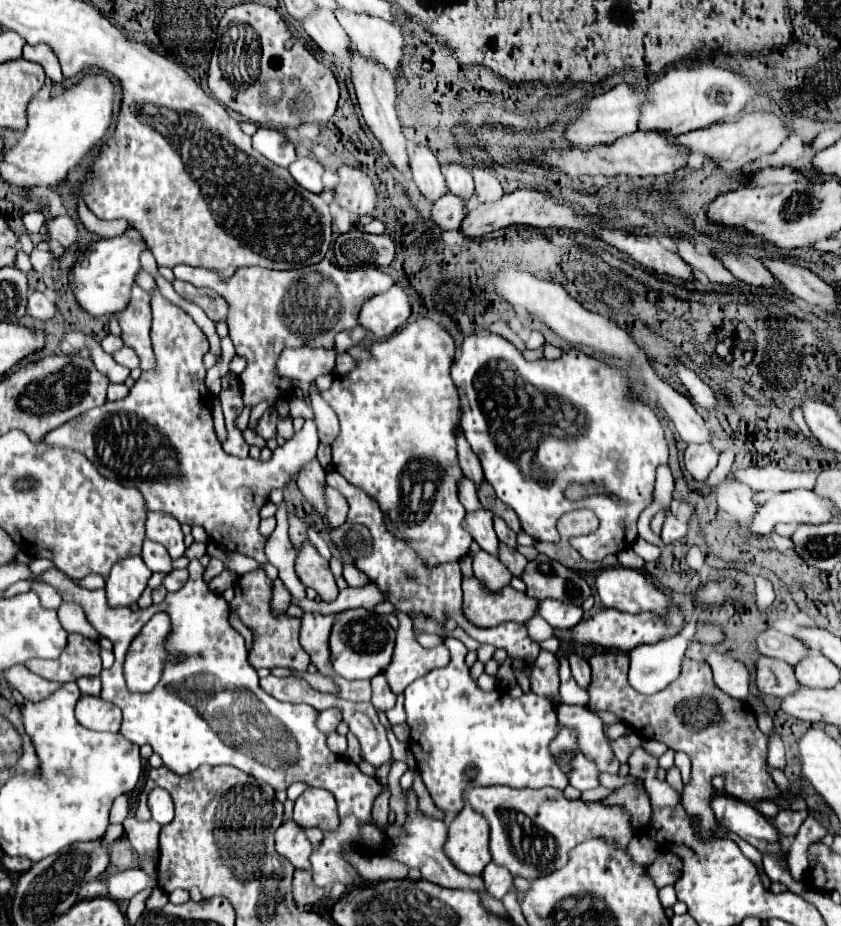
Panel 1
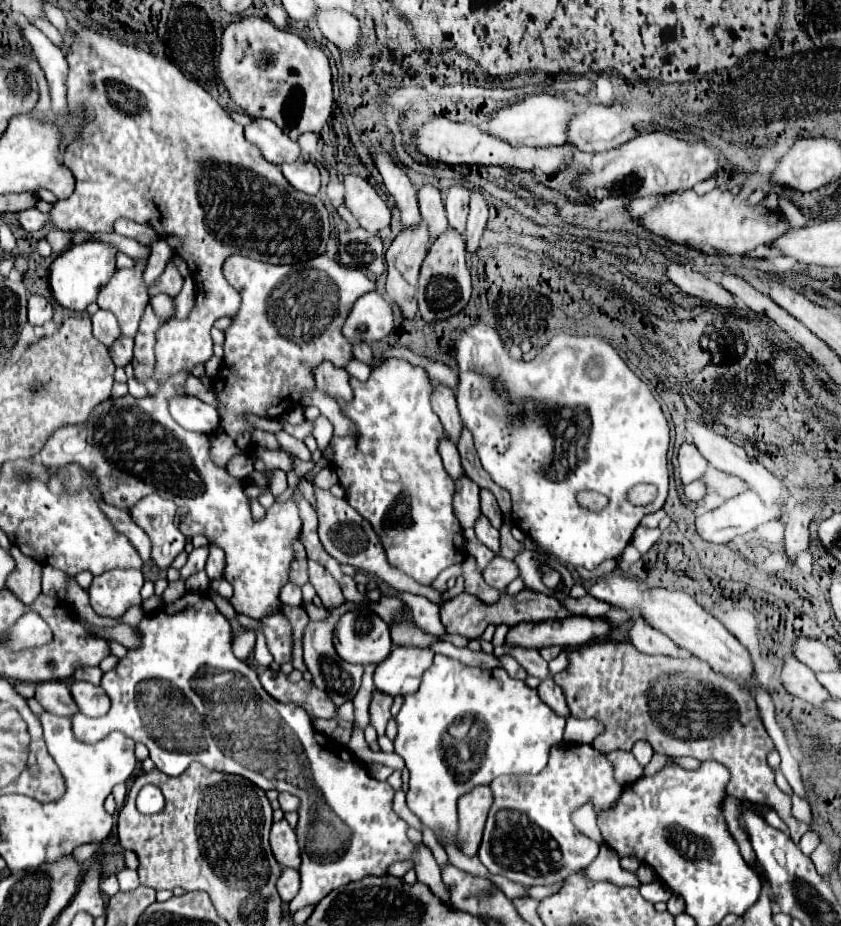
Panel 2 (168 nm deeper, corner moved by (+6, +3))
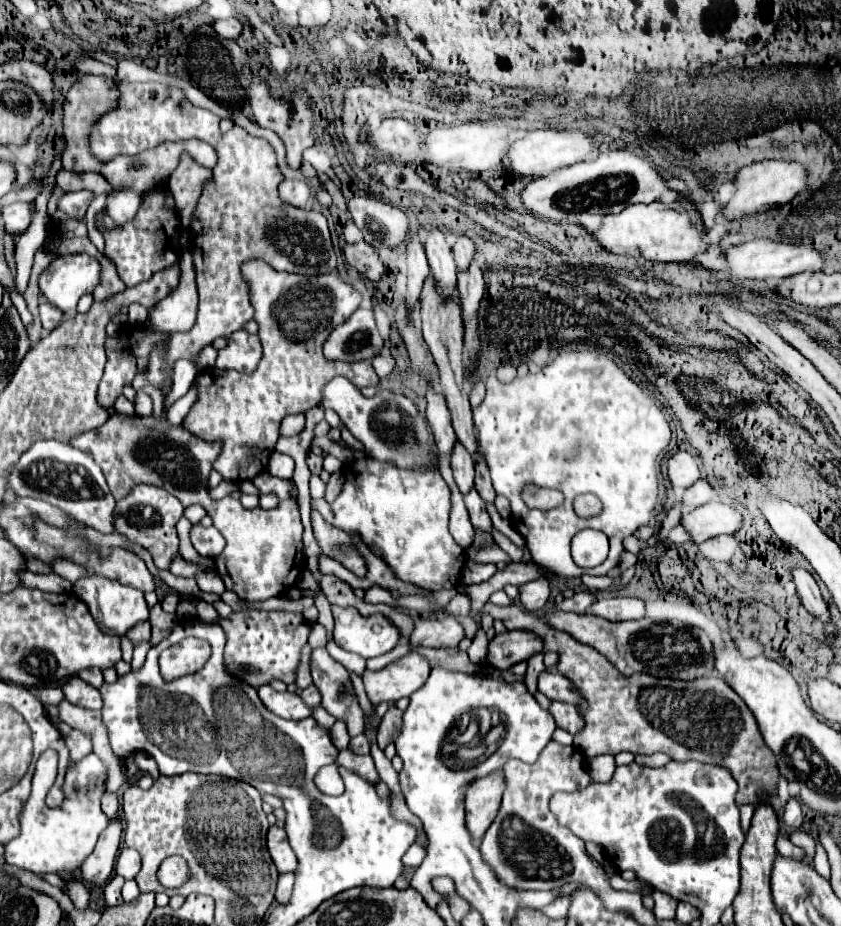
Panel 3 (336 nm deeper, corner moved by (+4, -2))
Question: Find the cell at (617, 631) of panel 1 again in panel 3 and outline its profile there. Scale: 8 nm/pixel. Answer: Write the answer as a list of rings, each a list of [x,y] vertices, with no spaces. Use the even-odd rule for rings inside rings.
[[[505,630],[501,634],[495,634],[489,640],[487,656],[481,662],[481,666],[507,670],[541,650],[543,650],[543,644],[535,634],[529,634],[525,630],[511,630],[511,632]]]

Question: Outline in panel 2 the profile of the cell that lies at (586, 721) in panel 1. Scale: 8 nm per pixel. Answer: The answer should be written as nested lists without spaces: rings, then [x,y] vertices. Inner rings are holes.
[[[559,743],[551,749],[549,765],[539,775],[499,777],[491,783],[491,791],[493,791],[493,805],[489,809],[477,857],[493,875],[503,875],[515,883],[521,883],[523,887],[531,887],[531,885],[553,885],[565,879],[569,875],[569,869],[585,869],[593,863],[593,857],[597,857],[601,843],[581,833],[573,825],[571,815],[585,803],[593,805],[595,815],[609,813],[613,809],[613,803],[621,797],[623,785],[615,781],[613,765],[607,759],[605,751],[595,749],[593,745]]]

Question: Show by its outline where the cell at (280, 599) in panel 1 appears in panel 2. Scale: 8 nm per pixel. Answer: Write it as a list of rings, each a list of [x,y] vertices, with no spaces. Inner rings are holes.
[[[293,561],[291,563],[291,573],[289,573],[289,583],[295,585],[305,585],[307,583],[307,561]]]

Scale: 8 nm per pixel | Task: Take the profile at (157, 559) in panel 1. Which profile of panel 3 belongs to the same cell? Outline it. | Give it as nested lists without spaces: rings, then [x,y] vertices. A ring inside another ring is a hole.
[[[53,440],[35,442],[25,454],[21,454],[17,466],[9,470],[9,490],[15,496],[41,498],[43,502],[57,506],[65,514],[85,522],[103,534],[113,532],[115,498],[109,492],[105,476],[93,458],[89,458],[89,454],[73,448],[71,444]]]

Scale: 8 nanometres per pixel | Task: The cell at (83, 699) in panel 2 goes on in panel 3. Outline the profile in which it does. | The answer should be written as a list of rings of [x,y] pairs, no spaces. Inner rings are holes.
[[[79,676],[69,678],[63,684],[63,692],[65,692],[65,698],[71,704],[75,704],[75,706],[89,708],[89,710],[101,710],[101,706],[103,706],[99,690],[93,688],[93,686],[89,686],[87,682],[83,682]]]

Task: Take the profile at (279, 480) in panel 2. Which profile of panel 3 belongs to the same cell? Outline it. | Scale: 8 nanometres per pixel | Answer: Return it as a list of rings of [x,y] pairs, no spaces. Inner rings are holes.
[[[273,452],[271,458],[269,458],[269,474],[277,476],[277,478],[291,478],[293,476],[293,458],[287,456],[287,454],[281,454],[281,452]]]

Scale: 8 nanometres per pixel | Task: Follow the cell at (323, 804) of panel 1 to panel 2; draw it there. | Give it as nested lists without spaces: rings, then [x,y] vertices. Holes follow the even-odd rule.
[[[281,793],[279,795],[279,803],[281,803],[281,809],[287,813],[287,811],[299,811],[299,797],[291,795],[291,793]]]

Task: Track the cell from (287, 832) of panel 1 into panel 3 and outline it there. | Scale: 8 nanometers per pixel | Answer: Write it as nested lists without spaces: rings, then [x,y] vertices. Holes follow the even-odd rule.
[[[271,826],[267,834],[267,850],[277,866],[279,872],[295,872],[297,868],[297,858],[289,846],[287,834],[279,826]]]

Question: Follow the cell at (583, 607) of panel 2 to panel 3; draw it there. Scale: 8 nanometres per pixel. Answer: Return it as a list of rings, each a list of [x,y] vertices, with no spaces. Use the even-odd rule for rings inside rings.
[[[605,598],[595,602],[589,612],[611,622],[639,620],[645,618],[645,602],[639,598]]]

